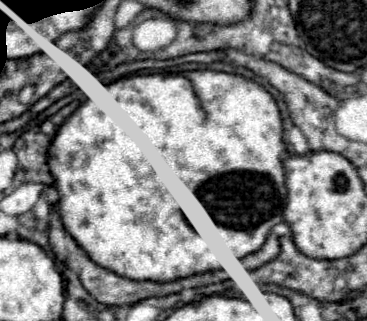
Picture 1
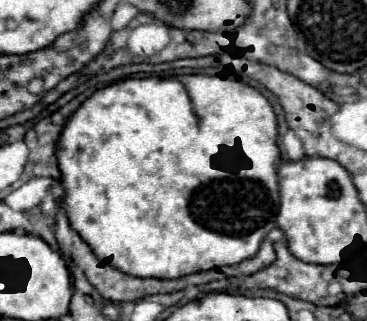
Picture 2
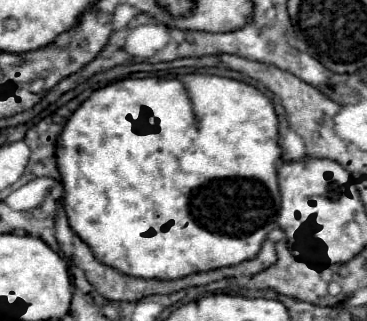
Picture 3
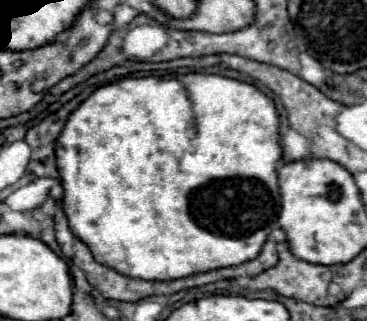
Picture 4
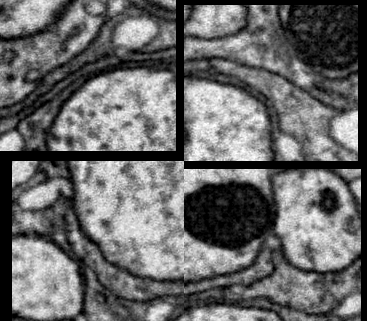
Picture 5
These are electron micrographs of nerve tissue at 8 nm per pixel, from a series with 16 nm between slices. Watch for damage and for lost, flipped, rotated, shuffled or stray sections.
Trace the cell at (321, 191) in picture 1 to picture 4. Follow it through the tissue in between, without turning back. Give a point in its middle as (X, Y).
(323, 211)

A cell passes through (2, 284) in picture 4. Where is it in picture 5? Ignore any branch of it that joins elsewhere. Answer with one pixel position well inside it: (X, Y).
(31, 276)

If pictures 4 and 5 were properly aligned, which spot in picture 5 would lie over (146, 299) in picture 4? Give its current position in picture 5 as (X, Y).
(157, 298)

